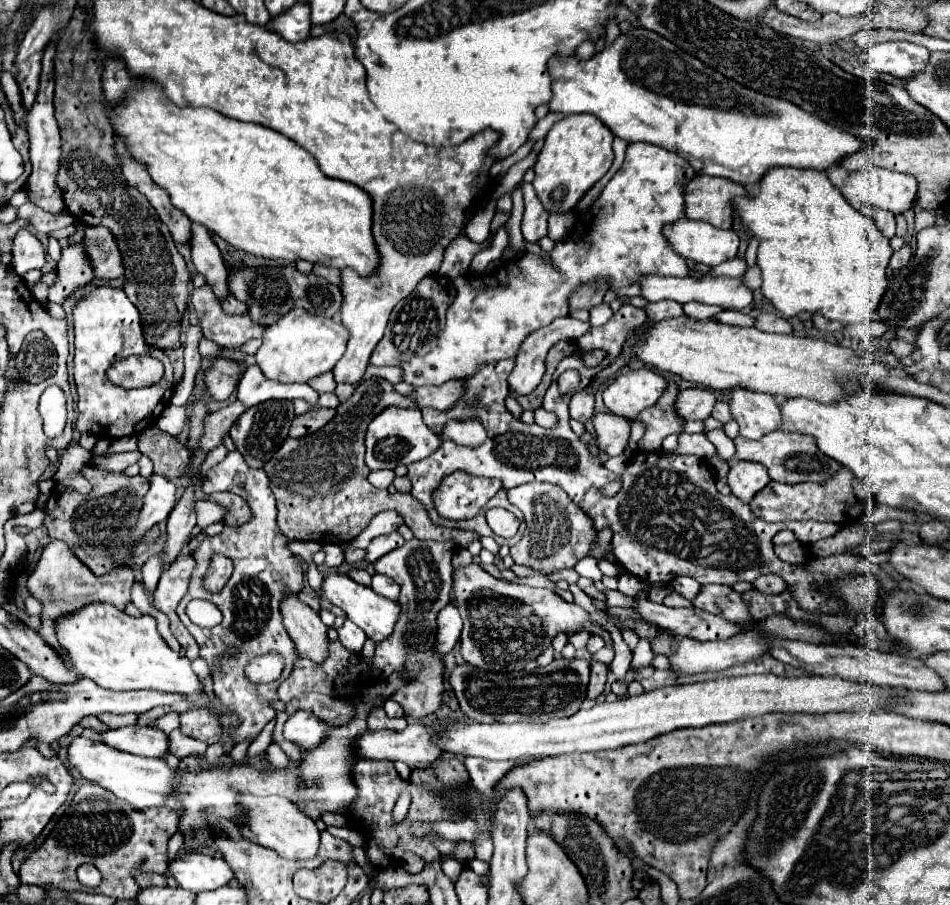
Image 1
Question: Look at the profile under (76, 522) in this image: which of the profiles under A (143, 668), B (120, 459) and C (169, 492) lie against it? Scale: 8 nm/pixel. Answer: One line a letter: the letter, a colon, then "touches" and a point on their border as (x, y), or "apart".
A: apart
B: touches (105, 468)
C: touches (140, 508)

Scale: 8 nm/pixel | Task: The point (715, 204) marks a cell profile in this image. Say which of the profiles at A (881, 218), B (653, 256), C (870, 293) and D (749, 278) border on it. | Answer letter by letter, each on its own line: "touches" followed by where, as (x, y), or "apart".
A: apart
B: touches (684, 194)
C: touches (740, 197)
D: apart

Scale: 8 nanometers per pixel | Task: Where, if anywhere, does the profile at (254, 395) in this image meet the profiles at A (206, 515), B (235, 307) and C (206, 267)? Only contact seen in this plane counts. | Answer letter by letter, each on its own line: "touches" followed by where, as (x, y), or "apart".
A: apart
B: apart
C: apart

